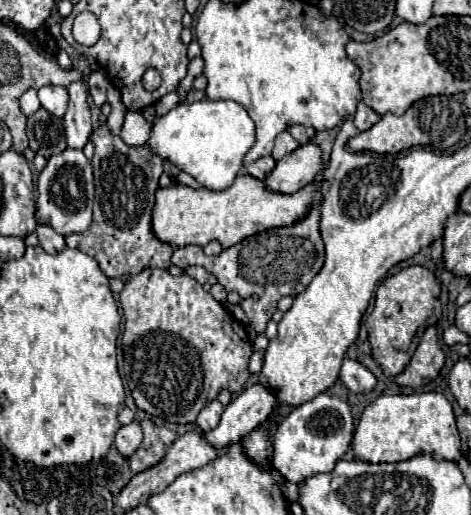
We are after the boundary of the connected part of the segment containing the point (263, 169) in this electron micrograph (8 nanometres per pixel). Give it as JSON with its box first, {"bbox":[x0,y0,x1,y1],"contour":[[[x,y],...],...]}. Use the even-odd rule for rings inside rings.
{"bbox":[246,155,276,179],"contour":[[[270,155],[268,157],[260,157],[258,161],[254,161],[252,165],[246,167],[246,173],[252,175],[252,177],[256,177],[256,179],[266,179],[272,173],[274,165],[276,165],[276,161]]]}

